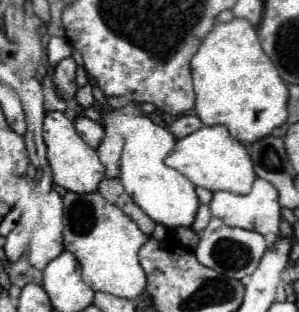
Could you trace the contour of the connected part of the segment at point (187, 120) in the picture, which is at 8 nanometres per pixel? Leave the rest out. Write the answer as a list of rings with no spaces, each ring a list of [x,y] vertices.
[[[185,114],[181,118],[177,118],[171,126],[169,126],[169,132],[179,140],[179,138],[185,138],[189,136],[191,132],[199,130],[203,126],[203,122],[195,116],[195,114]]]

